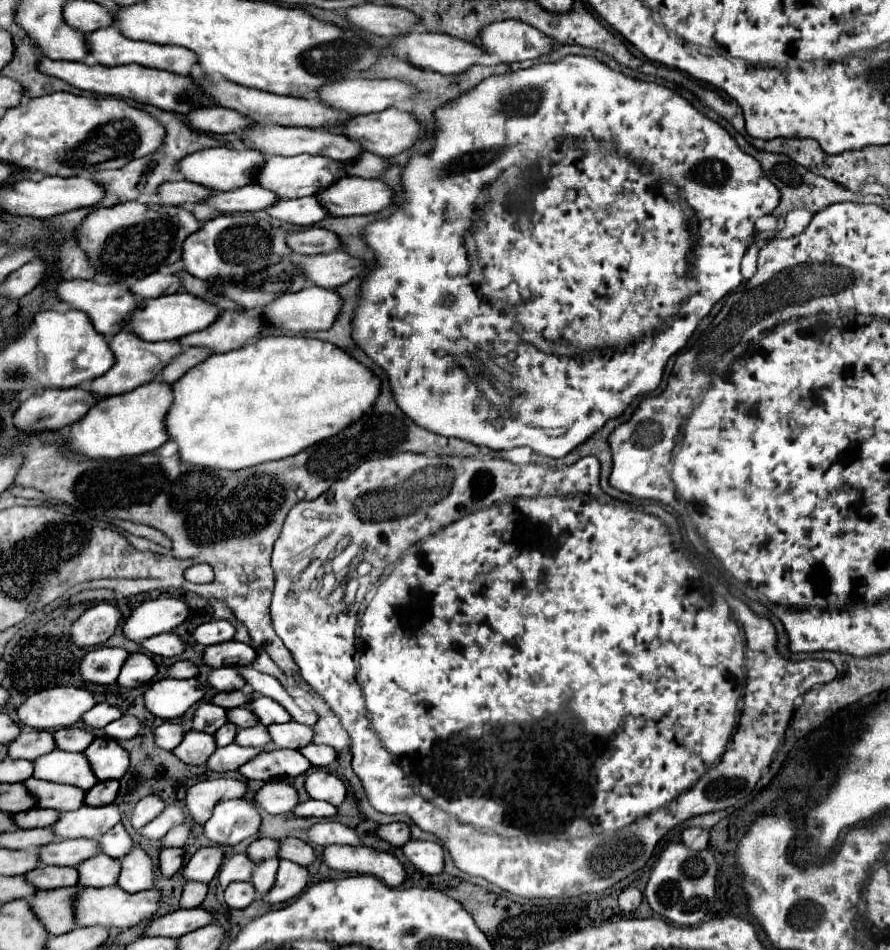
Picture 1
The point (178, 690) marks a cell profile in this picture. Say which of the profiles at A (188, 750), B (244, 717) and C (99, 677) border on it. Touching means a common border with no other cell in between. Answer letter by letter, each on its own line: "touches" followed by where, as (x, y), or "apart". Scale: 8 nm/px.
A: apart
B: apart
C: apart

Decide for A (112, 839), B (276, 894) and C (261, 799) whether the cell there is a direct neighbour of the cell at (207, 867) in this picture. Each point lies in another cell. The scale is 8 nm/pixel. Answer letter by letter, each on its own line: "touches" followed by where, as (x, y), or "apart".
A: apart
B: apart
C: apart

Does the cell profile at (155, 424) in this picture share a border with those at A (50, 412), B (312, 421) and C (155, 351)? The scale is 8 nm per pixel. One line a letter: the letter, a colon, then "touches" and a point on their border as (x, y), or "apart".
A: touches (84, 415)
B: touches (167, 412)
C: touches (128, 391)

